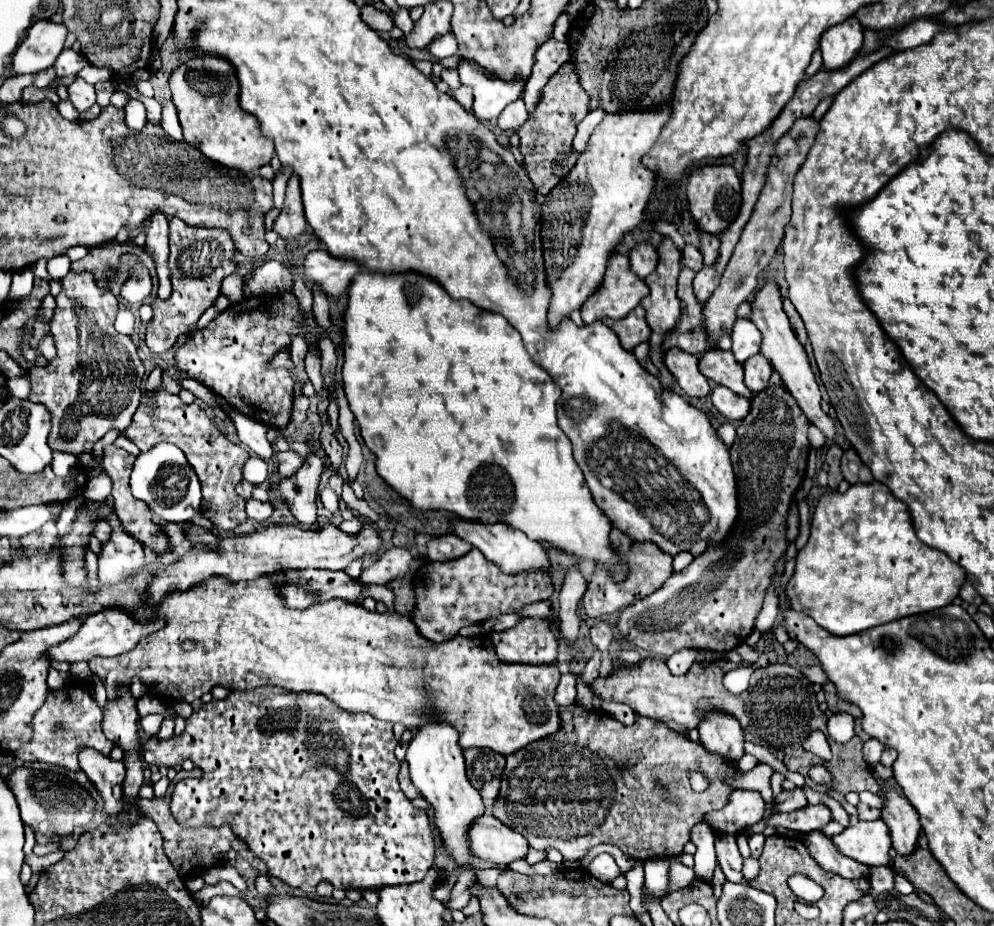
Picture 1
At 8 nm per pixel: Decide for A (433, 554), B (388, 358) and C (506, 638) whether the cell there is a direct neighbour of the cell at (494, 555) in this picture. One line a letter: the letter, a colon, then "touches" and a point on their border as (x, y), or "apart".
A: touches (462, 539)
B: touches (503, 523)
C: apart

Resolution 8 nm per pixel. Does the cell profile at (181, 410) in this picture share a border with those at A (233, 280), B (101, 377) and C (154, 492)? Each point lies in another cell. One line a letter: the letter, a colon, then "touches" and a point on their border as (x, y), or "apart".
A: apart
B: touches (134, 413)
C: touches (187, 461)

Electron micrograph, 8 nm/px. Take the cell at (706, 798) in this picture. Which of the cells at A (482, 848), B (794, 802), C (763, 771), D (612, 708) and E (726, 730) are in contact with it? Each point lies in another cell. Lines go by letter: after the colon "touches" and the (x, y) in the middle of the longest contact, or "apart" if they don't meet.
A: touches (511, 827)
B: apart
C: touches (726, 782)
D: touches (616, 718)
E: touches (717, 755)

